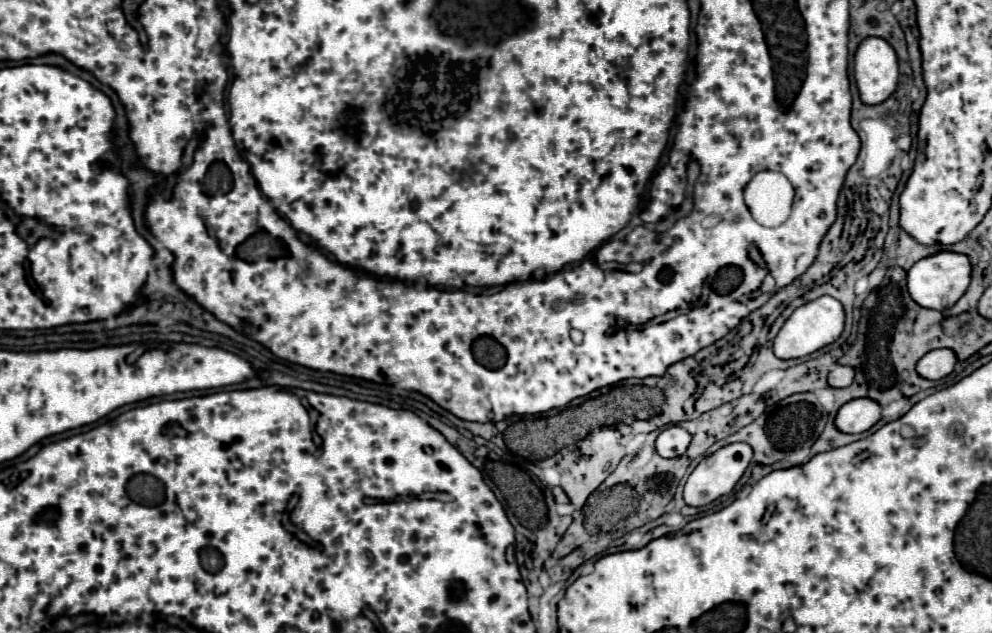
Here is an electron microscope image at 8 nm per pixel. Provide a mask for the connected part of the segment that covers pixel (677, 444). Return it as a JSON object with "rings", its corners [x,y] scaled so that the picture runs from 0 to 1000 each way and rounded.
{"rings":[[[677,671],[673,678],[669,678],[663,694],[661,694],[661,712],[665,722],[673,722],[673,725],[679,725],[679,722],[685,722],[692,716],[694,703],[698,697],[698,687],[683,675],[683,671]]]}

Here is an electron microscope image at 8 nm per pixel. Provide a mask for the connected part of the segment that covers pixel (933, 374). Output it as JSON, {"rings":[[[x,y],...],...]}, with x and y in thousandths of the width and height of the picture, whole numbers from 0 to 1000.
{"rings":[[[942,551],[942,555],[933,558],[923,573],[923,586],[931,599],[950,599],[956,589],[960,589],[962,577],[964,577],[962,555],[958,555],[958,551]]]}

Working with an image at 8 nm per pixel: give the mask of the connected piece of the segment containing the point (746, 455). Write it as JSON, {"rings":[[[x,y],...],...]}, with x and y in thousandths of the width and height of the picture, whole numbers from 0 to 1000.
{"rings":[[[752,700],[732,703],[732,706],[724,709],[722,716],[710,722],[702,735],[702,741],[696,747],[696,754],[694,754],[692,766],[690,766],[690,791],[692,791],[692,798],[708,801],[708,798],[714,798],[718,791],[722,791],[728,782],[734,782],[740,773],[740,766],[744,763],[744,757],[748,754],[748,747],[752,744],[756,725],[758,725],[758,706],[752,703]]]}

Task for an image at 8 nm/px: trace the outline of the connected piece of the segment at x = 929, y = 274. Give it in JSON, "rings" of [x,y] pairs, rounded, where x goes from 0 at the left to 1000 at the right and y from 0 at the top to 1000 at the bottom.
{"rings":[[[948,397],[944,403],[940,403],[940,406],[927,409],[915,428],[915,460],[917,460],[917,469],[927,485],[952,491],[952,488],[960,485],[974,463],[974,457],[978,450],[978,431],[980,431],[980,419],[978,419],[978,409],[974,403]]]}

